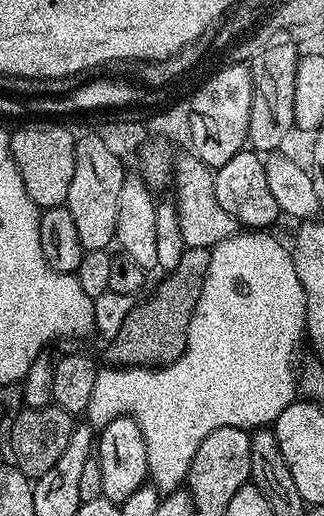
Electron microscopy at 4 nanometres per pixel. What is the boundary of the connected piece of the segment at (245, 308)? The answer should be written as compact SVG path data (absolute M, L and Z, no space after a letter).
M246 229L237 235L228 237L224 241L220 241L212 248L209 248L210 260L208 261L208 273L204 277L204 285L202 286L202 292L200 293L200 301L196 301L196 309L194 310L194 316L190 319L188 325L188 341L186 342L186 348L182 356L177 359L174 363L169 363L167 366L170 369L170 411L134 411L131 415L135 421L140 425L140 433L144 433L144 441L146 447L152 453L152 483L153 486L157 487L159 492L169 493L171 491L177 491L186 482L186 474L188 469L192 465L192 457L196 457L196 449L200 449L200 441L204 441L204 437L208 437L208 433L212 433L212 429L220 429L221 427L241 427L243 429L266 429L269 428L278 418L280 413L284 413L284 409L288 409L288 405L295 402L296 392L299 390L300 383L296 378L296 371L294 375L294 354L298 351L298 342L303 342L304 332L306 330L306 294L304 289L300 285L300 277L296 277L296 265L294 264L293 254L289 250L286 251L277 243L276 240L270 236L270 233L263 233L258 229Z

